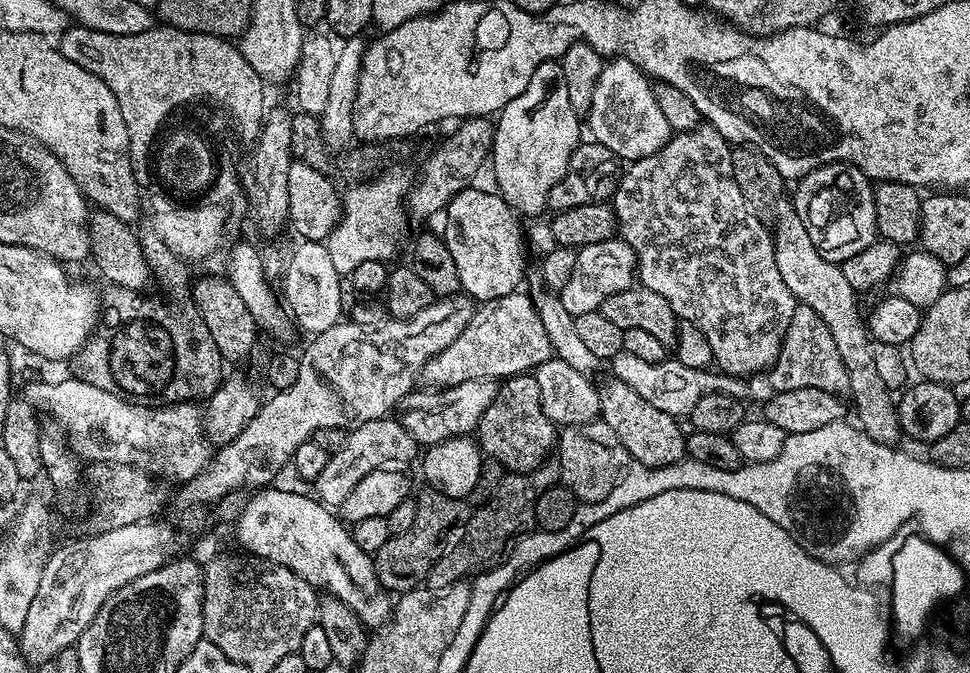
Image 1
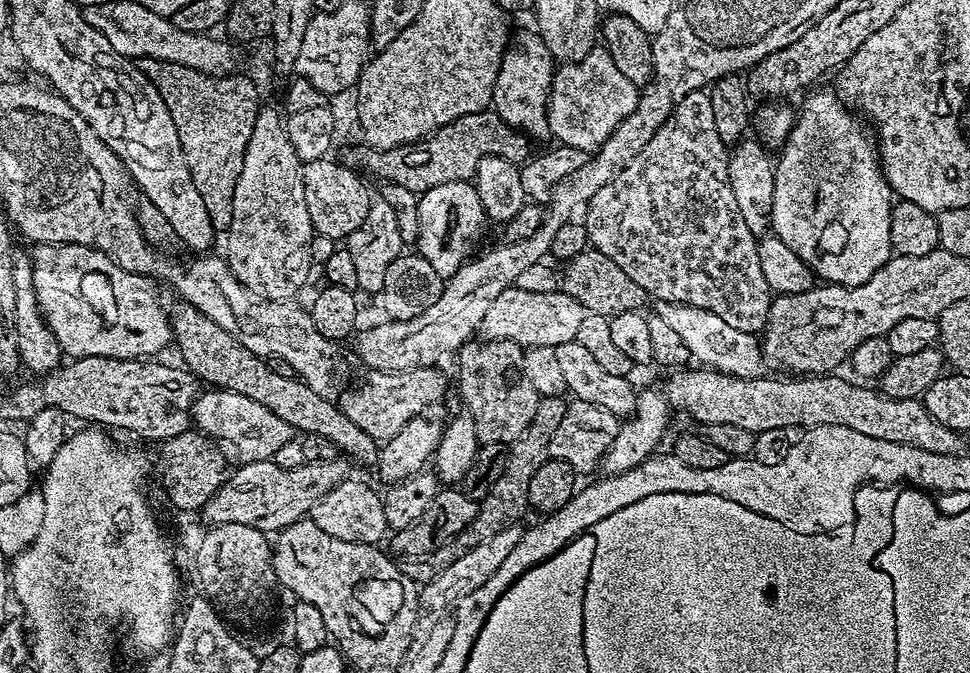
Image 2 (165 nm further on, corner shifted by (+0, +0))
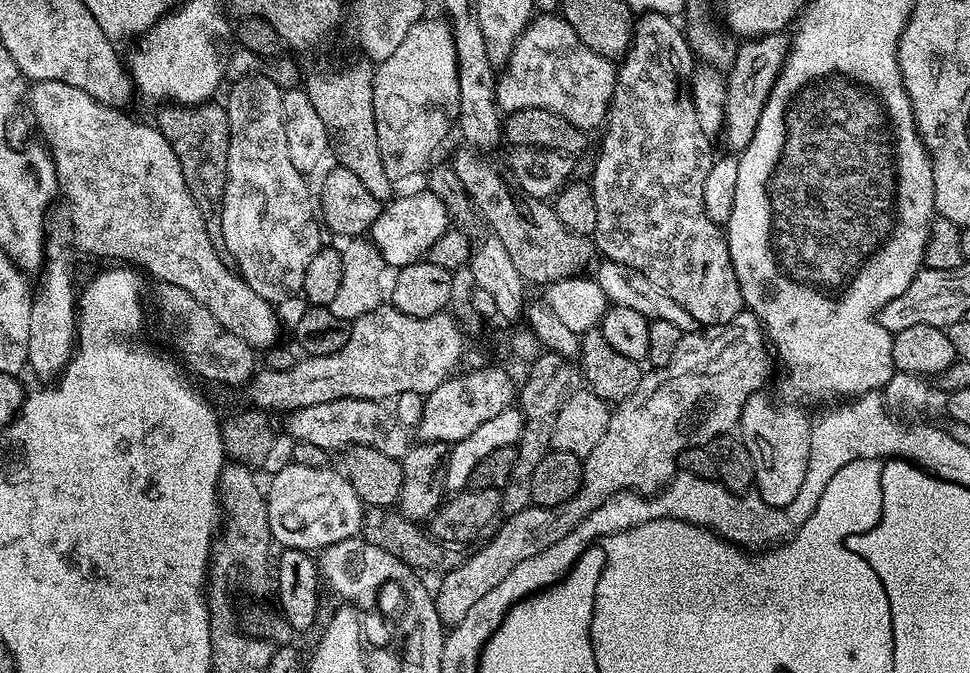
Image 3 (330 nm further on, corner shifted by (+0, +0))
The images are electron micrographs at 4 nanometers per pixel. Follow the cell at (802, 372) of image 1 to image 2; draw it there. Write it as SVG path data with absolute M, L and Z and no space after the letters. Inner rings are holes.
M656 300L654 315L662 318L682 338L691 359L705 369L721 372L727 376L747 376L749 378L761 371L762 344L753 333L734 330L734 326L726 326L718 314L710 310L702 310L698 306Z

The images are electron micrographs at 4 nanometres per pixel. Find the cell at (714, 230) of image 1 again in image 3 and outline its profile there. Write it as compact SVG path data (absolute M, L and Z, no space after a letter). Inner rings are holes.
M657 12L643 13L635 21L632 44L619 61L612 105L608 108L606 127L603 129L603 132L605 131L604 141L600 144L600 157L596 160L596 169L592 172L592 180L590 179L594 210L598 210L598 222L594 233L595 247L603 259L613 260L619 264L626 265L627 268L633 268L642 274L646 274L646 278L650 278L650 282L654 282L654 286L659 286L662 290L666 290L666 294L670 294L670 298L674 298L674 302L678 302L678 306L685 308L696 319L697 325L716 324L715 326L727 326L731 324L735 316L740 315L745 303L742 298L742 290L738 286L738 278L734 274L725 229L707 216L706 206L703 204L703 187L706 184L707 175L710 174L714 161L714 156L713 154L711 155L713 141L703 132L692 100L690 98L680 100L678 80L668 73L668 70L674 70L677 66L682 70L687 69L686 71L689 71L694 64L694 57L689 50L688 40L684 36L683 29L677 23L676 25L674 23L676 22L671 17L660 15Z

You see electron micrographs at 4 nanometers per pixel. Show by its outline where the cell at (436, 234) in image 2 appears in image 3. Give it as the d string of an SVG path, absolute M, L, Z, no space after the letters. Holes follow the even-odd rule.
M429 190L416 192L413 196L393 199L372 223L370 240L381 252L381 258L389 269L399 270L427 257L434 242L442 238L450 228L450 213L447 206Z

